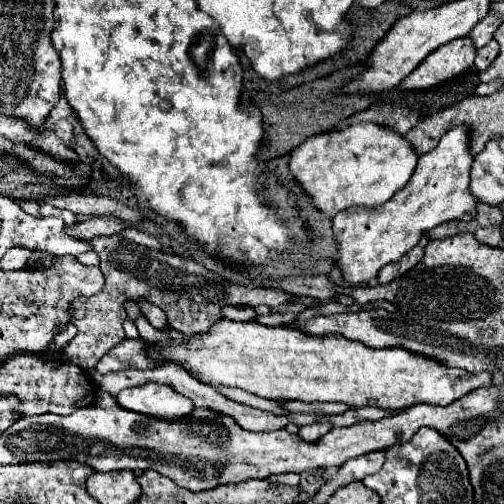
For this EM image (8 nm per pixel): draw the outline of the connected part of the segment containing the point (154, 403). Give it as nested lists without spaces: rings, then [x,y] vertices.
[[[156,381],[124,389],[118,393],[116,401],[128,411],[136,411],[164,421],[182,419],[194,411],[194,403],[188,397],[176,393],[170,385],[162,385]]]

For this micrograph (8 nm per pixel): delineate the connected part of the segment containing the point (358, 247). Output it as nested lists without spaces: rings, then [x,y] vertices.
[[[452,127],[434,151],[418,157],[416,171],[408,185],[396,191],[388,203],[380,205],[376,211],[364,207],[340,211],[332,219],[332,231],[336,239],[336,265],[342,271],[342,279],[350,285],[364,285],[378,277],[378,271],[384,265],[400,261],[420,241],[424,231],[452,219],[470,221],[476,215],[478,203],[476,197],[468,193],[472,161],[468,131],[464,127]]]

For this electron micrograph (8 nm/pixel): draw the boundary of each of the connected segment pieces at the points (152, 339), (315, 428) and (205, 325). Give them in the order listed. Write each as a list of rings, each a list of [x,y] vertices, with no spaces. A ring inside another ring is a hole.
[[[140,315],[138,319],[136,319],[136,327],[138,327],[138,333],[140,333],[140,339],[144,339],[146,343],[156,343],[156,345],[166,345],[170,339],[162,333],[162,331],[158,331],[158,329],[154,329],[150,323],[148,323],[148,319],[144,317],[144,315]]]
[[[316,421],[316,423],[310,423],[310,425],[300,427],[300,433],[298,433],[298,435],[300,435],[304,441],[316,441],[316,439],[320,439],[322,435],[326,435],[330,429],[332,429],[332,425],[330,425],[328,421]]]
[[[122,235],[92,237],[86,243],[100,257],[100,271],[106,279],[106,285],[100,293],[88,299],[80,297],[72,305],[72,323],[78,327],[78,335],[64,347],[64,357],[66,361],[80,365],[82,369],[94,369],[102,355],[106,355],[114,345],[126,338],[123,321],[126,319],[125,305],[128,301],[140,303],[142,299],[146,299],[148,303],[158,305],[166,313],[168,325],[184,335],[208,331],[216,321],[222,319],[222,307],[226,305],[268,305],[276,309],[278,305],[286,305],[292,301],[292,295],[286,291],[244,287],[232,283],[216,275],[214,271],[208,271],[194,259],[140,247],[132,241],[124,241]]]

